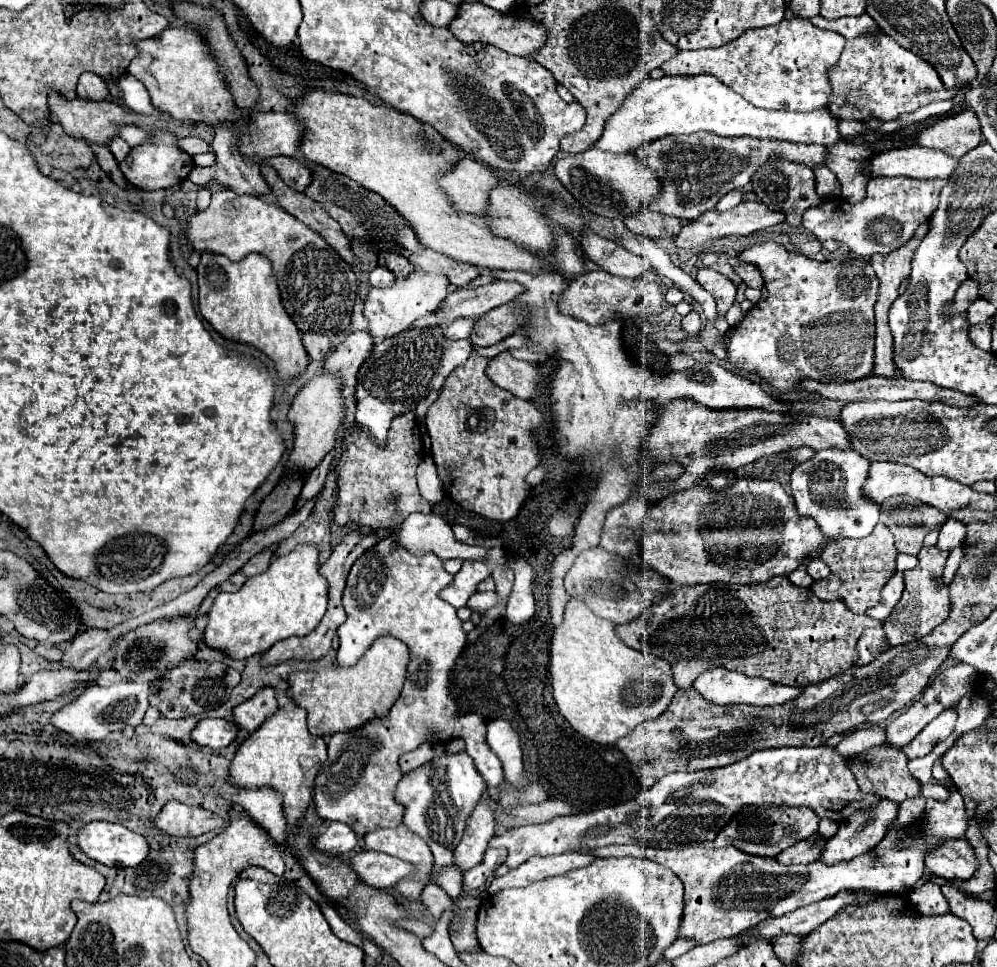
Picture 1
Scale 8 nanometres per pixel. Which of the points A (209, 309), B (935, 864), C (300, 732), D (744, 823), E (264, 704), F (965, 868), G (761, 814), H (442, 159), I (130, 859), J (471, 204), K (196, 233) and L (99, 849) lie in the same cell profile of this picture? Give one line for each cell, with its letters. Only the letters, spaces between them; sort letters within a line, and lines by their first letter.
A
B F
C
D G
E
H
I L
J
K

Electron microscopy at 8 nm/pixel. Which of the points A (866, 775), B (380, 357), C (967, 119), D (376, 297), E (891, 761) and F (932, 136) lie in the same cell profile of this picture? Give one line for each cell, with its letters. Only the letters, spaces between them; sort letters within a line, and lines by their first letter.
A E
B
C F
D

